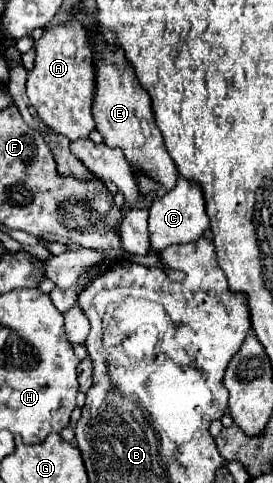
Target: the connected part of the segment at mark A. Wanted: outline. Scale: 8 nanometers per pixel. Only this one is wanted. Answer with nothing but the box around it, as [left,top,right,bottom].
[27,20,95,140]

